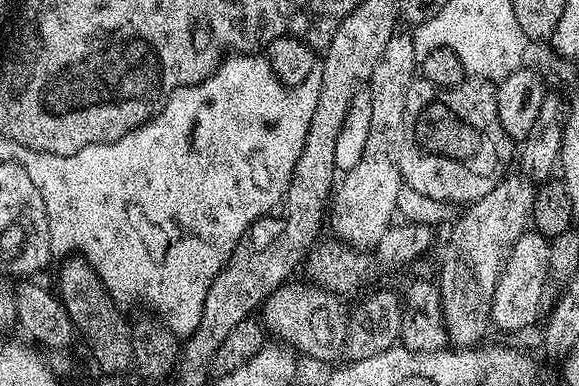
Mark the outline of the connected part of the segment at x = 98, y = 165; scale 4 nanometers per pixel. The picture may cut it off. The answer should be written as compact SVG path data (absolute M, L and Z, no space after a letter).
M229 54L216 67L214 74L210 74L210 78L206 78L201 84L191 84L174 90L172 97L164 103L164 109L153 120L148 120L140 128L115 140L113 144L91 144L74 154L63 156L39 152L22 146L22 142L16 142L16 148L20 148L20 152L16 152L16 162L26 168L31 181L38 186L38 191L42 194L46 217L49 219L50 246L53 253L57 257L60 255L60 258L67 258L73 254L83 256L108 285L108 293L115 298L117 304L121 306L145 304L148 307L145 309L159 316L177 338L191 336L198 330L210 282L214 282L218 273L223 272L238 242L248 235L248 227L255 220L261 220L263 216L269 215L288 193L288 183L294 176L294 166L302 154L310 130L310 120L314 118L314 110L318 106L318 90L322 90L322 74L318 70L308 75L306 82L285 86L276 77L267 55Z

